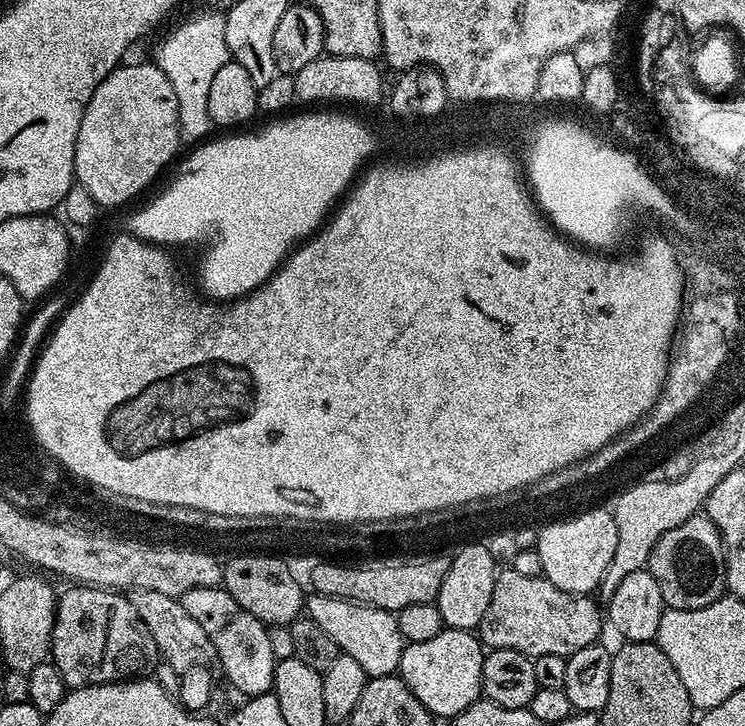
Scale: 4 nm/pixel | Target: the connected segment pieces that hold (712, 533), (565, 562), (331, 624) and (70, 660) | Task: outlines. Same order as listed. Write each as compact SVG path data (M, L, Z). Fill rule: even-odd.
M697 514L682 522L682 526L674 526L670 534L662 534L658 538L658 546L648 559L647 571L652 573L654 582L658 582L658 590L662 590L662 598L665 605L678 610L698 610L702 606L710 606L719 596L725 595L726 585L724 583L724 543L720 532L709 520L707 515Z
M607 507L592 508L569 520L548 524L539 529L539 534L536 553L542 558L543 579L558 586L558 590L577 594L592 594L599 589L600 579L606 574L606 566L610 566L610 558L614 558L618 546L618 526L614 526Z
M312 594L306 600L306 615L318 622L318 626L322 626L330 638L334 638L343 655L355 658L369 678L390 676L399 669L406 641L398 630L393 613L372 608L368 604L354 604L342 598Z
M68 586L56 602L50 662L62 674L65 689L71 690L155 673L161 658L146 622L127 595L106 588Z

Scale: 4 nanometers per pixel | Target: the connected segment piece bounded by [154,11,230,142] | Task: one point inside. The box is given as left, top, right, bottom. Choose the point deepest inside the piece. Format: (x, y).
(190, 56)

